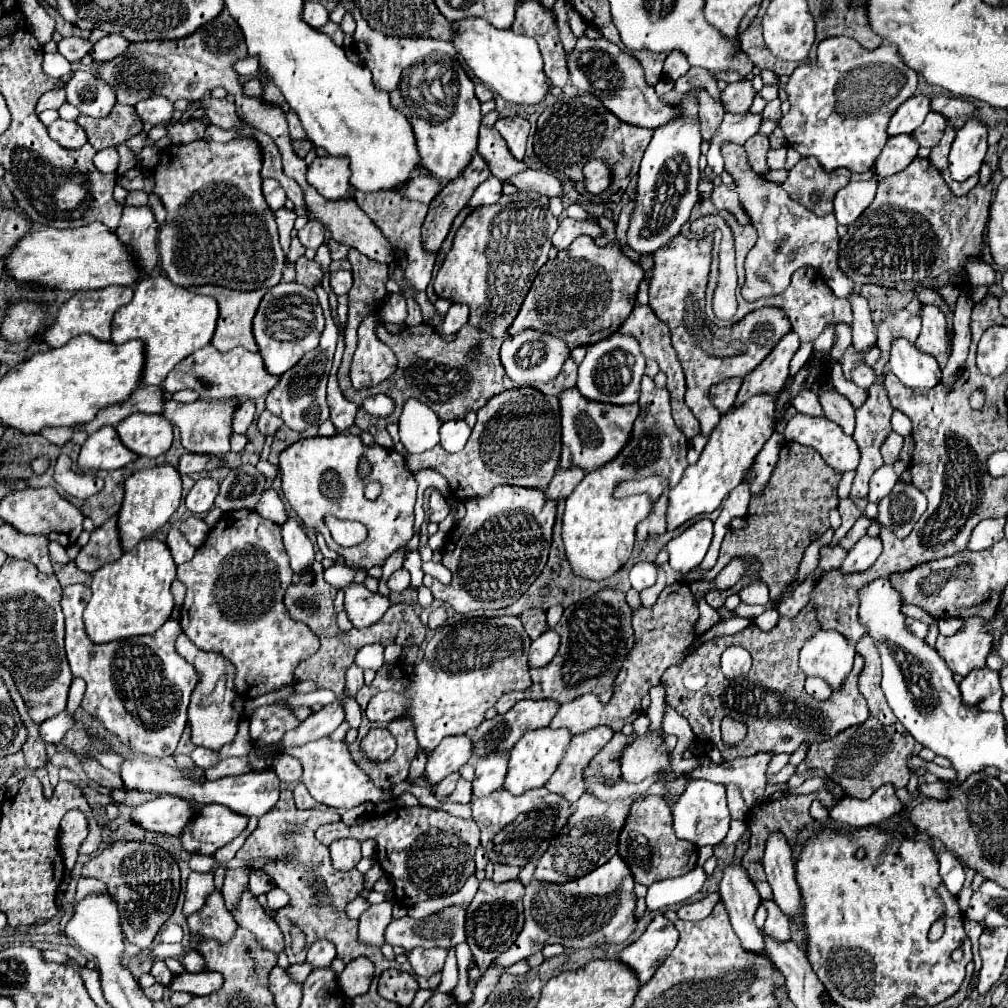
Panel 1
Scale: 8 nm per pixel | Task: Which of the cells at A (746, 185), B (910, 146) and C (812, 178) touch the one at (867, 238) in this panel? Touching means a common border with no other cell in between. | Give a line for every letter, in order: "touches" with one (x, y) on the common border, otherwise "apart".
A: touches (838, 265)
B: touches (899, 170)
C: apart

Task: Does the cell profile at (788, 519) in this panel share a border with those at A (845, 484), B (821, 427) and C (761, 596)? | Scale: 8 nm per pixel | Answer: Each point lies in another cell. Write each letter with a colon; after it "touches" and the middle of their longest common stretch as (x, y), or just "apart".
A: touches (837, 487)
B: touches (818, 452)
C: touches (762, 582)

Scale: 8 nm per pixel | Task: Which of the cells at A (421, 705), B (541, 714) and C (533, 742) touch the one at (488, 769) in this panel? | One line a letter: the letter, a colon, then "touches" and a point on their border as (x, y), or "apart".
A: apart
B: touches (491, 752)
C: touches (507, 768)

